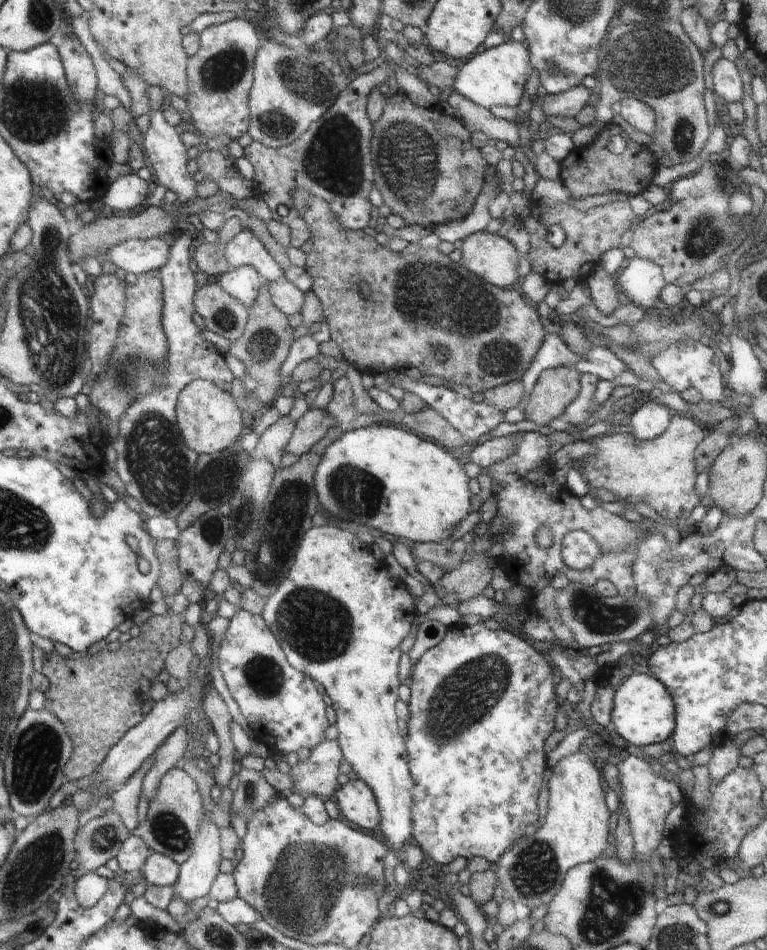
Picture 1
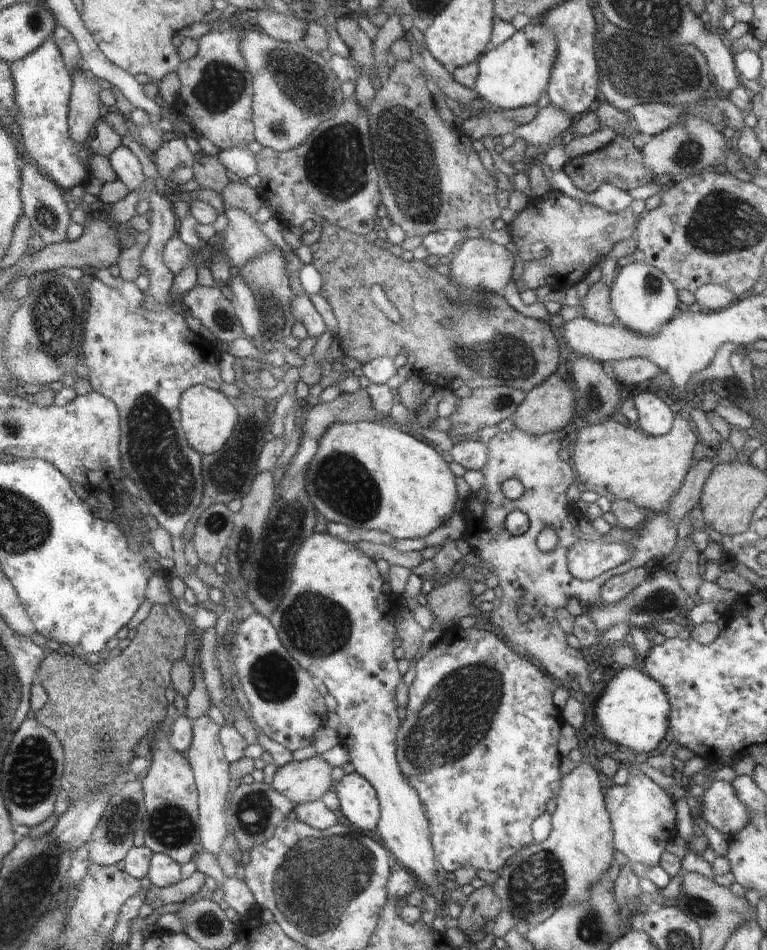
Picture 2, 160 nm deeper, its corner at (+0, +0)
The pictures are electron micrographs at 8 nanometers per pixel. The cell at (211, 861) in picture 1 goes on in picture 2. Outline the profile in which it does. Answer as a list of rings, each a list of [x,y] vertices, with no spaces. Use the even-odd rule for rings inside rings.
[[[207,715],[195,718],[193,721],[193,739],[188,749],[188,759],[193,770],[196,790],[199,794],[199,833],[201,843],[205,852],[214,856],[222,851],[224,836],[228,830],[228,820],[226,818],[226,794],[228,794],[228,784],[230,775],[228,773],[229,762],[226,760],[222,743],[220,742],[219,727]]]

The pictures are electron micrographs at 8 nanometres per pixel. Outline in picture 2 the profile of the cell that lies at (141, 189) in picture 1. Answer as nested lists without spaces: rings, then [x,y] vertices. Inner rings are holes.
[[[119,145],[109,155],[108,160],[116,173],[116,176],[131,191],[146,184],[146,168],[142,168],[138,158],[124,145]]]

